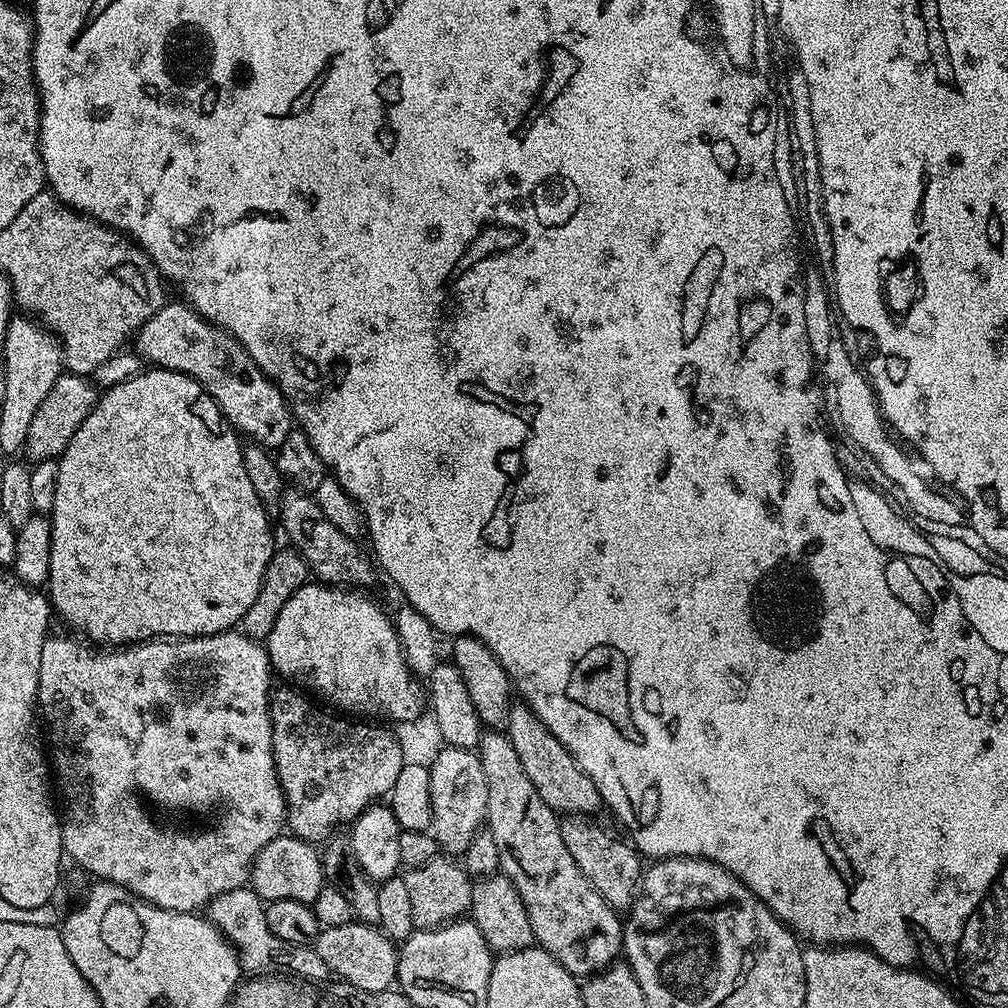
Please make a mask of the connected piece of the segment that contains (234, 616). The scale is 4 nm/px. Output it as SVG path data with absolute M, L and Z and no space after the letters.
M149 367L139 376L103 389L86 422L78 426L78 434L70 438L66 450L58 457L58 482L54 486L54 506L50 513L50 574L46 585L51 611L55 615L57 612L73 628L69 628L73 633L89 636L84 638L100 646L139 644L157 638L209 636L235 629L243 621L246 610L254 606L266 566L278 547L278 541L272 537L268 512L258 494L254 494L250 474L246 474L241 437L220 413L214 398L210 398L202 385L186 374Z

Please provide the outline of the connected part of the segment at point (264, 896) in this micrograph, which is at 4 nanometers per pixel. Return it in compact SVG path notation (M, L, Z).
M281 834L265 846L252 863L250 887L261 900L297 900L312 904L326 886L321 853L306 840L291 834Z

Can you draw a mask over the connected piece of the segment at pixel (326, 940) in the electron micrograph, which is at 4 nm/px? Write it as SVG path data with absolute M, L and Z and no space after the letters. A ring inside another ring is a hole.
M351 922L340 926L321 927L314 941L318 958L326 962L333 977L367 992L387 992L396 984L398 948L387 934L371 924Z

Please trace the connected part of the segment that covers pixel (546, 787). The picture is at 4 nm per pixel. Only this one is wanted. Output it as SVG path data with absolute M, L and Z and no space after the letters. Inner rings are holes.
M516 702L511 705L506 735L539 797L555 813L593 814L592 812L601 811L602 801L598 786L590 782L590 778L570 754L570 750L566 750L566 746L562 746L562 742L558 742L558 738L554 738L554 734L550 734L546 726L542 726L542 722L530 711L527 704Z

